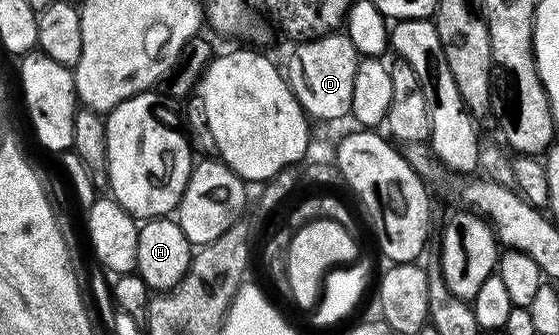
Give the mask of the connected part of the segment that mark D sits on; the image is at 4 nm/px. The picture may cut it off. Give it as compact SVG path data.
M346 32L325 33L312 41L296 44L294 48L291 58L287 61L287 67L285 66L285 78L307 117L315 121L350 118L353 75L357 75L361 54L355 50L355 44L347 38Z

